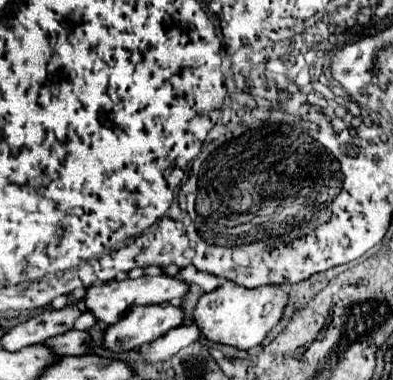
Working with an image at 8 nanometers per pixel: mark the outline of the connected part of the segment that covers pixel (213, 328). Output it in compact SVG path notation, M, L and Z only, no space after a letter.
M225 281L211 293L199 297L197 307L193 309L193 323L199 327L201 335L207 341L231 345L243 351L249 351L267 337L267 333L279 323L283 309L287 305L287 293L277 285L265 285L259 289L245 289L237 283Z

